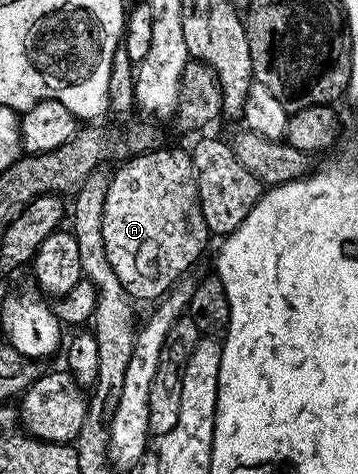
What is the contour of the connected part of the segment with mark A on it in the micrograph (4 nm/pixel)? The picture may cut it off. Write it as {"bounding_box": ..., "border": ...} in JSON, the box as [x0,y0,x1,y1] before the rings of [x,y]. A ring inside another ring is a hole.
{"bounding_box":[101,148,209,302],"border":[[[167,148],[161,152],[155,151],[148,150],[132,155],[127,158],[127,161],[119,169],[114,169],[109,182],[109,190],[105,194],[105,214],[101,218],[101,238],[105,240],[105,254],[109,258],[109,266],[113,270],[113,274],[117,274],[117,278],[123,284],[123,291],[135,302],[140,302],[139,300],[152,300],[152,302],[155,302],[166,296],[176,284],[186,277],[183,275],[190,270],[191,264],[198,262],[199,255],[206,250],[207,239],[209,239],[209,233],[205,226],[205,214],[201,214],[201,198],[197,186],[197,174],[191,161],[191,152],[187,150],[185,152],[170,152]]]}

